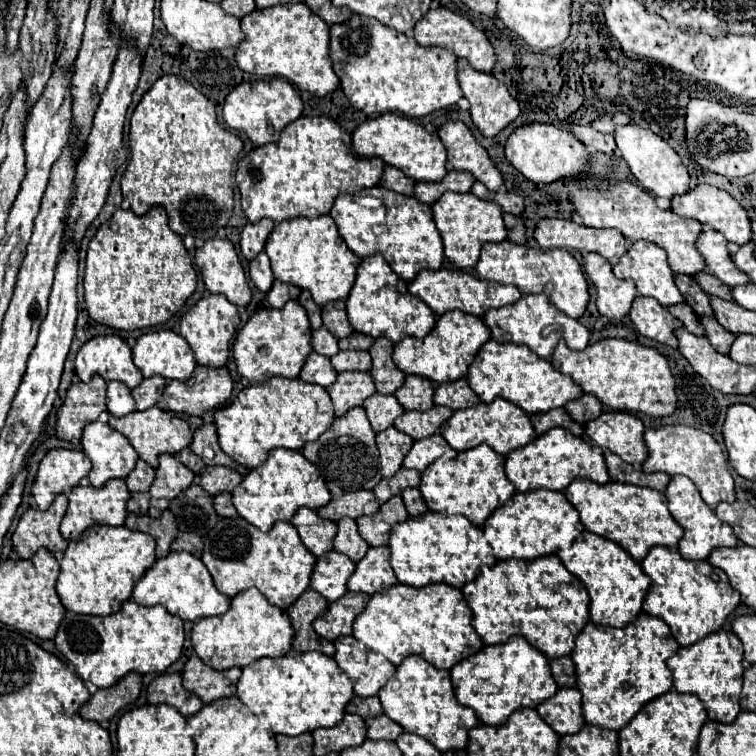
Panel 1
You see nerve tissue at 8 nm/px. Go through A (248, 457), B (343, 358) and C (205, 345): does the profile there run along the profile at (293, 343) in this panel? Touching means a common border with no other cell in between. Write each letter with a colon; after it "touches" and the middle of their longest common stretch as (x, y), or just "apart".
A: touches (273, 376)
B: apart
C: touches (232, 341)

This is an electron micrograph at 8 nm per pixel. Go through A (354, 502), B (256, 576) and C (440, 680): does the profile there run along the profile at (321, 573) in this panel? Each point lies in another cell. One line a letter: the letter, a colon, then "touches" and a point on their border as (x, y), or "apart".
A: apart
B: touches (311, 572)
C: apart

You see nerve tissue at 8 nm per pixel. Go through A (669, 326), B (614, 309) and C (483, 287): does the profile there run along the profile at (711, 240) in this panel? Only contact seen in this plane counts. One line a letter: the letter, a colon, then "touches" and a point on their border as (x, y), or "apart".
A: apart
B: apart
C: apart

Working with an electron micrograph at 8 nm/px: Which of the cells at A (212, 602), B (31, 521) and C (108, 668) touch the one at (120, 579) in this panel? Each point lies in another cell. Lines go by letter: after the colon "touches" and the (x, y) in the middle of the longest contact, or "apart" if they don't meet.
A: touches (141, 576)
B: touches (65, 548)
C: touches (99, 615)

